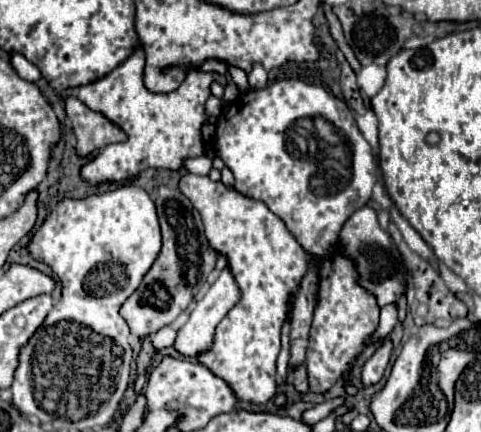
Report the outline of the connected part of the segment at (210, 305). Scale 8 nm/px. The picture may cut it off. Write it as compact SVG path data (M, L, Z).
M222 272L208 288L206 296L196 304L188 322L178 330L174 348L184 358L194 358L212 348L214 330L228 312L228 298L222 292Z

